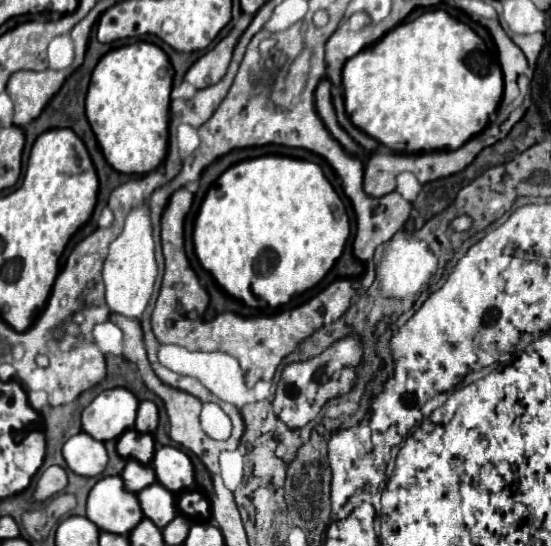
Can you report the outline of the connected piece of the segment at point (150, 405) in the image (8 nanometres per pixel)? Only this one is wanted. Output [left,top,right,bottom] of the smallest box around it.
[134,402,158,434]

